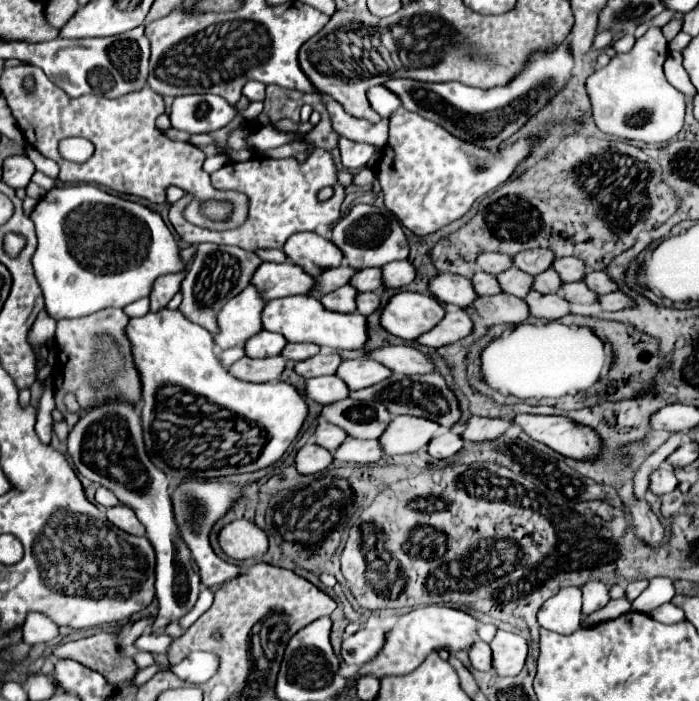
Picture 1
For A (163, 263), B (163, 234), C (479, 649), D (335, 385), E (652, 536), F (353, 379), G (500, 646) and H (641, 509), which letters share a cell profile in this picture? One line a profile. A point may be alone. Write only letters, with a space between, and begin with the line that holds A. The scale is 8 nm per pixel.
A B
C
D
E H
F
G

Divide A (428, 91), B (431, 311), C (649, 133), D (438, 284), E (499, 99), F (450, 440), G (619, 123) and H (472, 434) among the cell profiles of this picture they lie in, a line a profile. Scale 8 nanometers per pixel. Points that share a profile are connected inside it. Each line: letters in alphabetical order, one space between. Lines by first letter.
A E
B
C G
D
F
H

